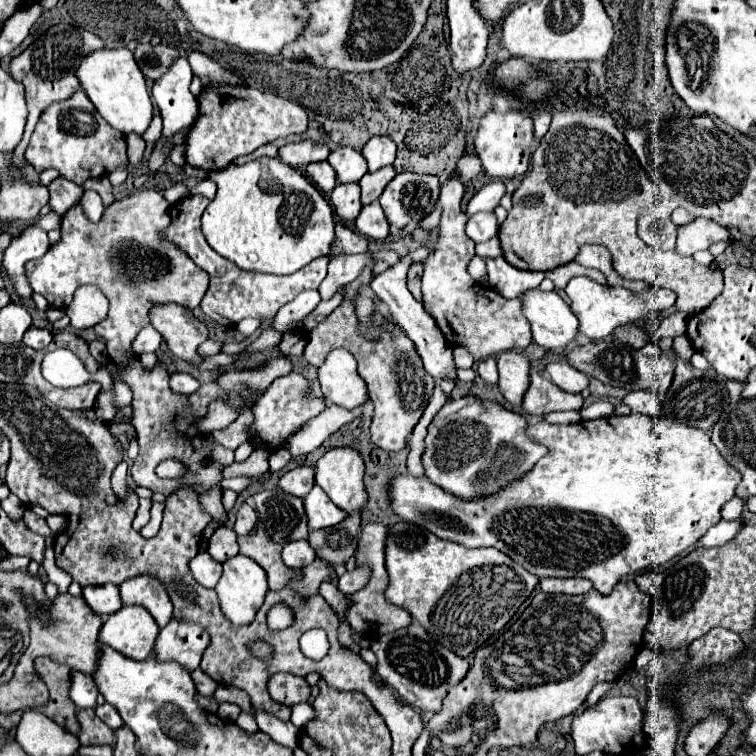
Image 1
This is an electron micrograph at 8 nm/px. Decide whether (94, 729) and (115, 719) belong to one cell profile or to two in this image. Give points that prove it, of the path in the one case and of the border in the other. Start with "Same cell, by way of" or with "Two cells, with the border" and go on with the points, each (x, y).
Two cells, with the border (105, 720), (105, 724), (108, 724), (109, 728), (112, 728), (115, 731)

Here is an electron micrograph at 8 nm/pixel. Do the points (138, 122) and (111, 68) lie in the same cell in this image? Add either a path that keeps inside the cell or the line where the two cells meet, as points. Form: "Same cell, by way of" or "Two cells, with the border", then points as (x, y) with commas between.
Same cell, by way of (117, 93)

